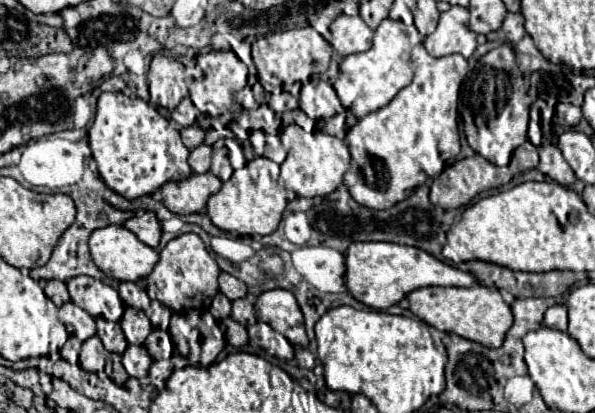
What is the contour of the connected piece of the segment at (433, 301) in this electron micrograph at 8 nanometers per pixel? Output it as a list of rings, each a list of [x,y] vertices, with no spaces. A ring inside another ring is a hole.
[[[473,285],[467,289],[461,287],[423,287],[413,293],[409,293],[409,309],[425,323],[439,331],[455,333],[459,337],[465,337],[469,341],[481,343],[485,347],[497,349],[503,345],[507,331],[513,325],[513,313],[511,307],[503,301],[499,289],[485,287],[485,285]]]

